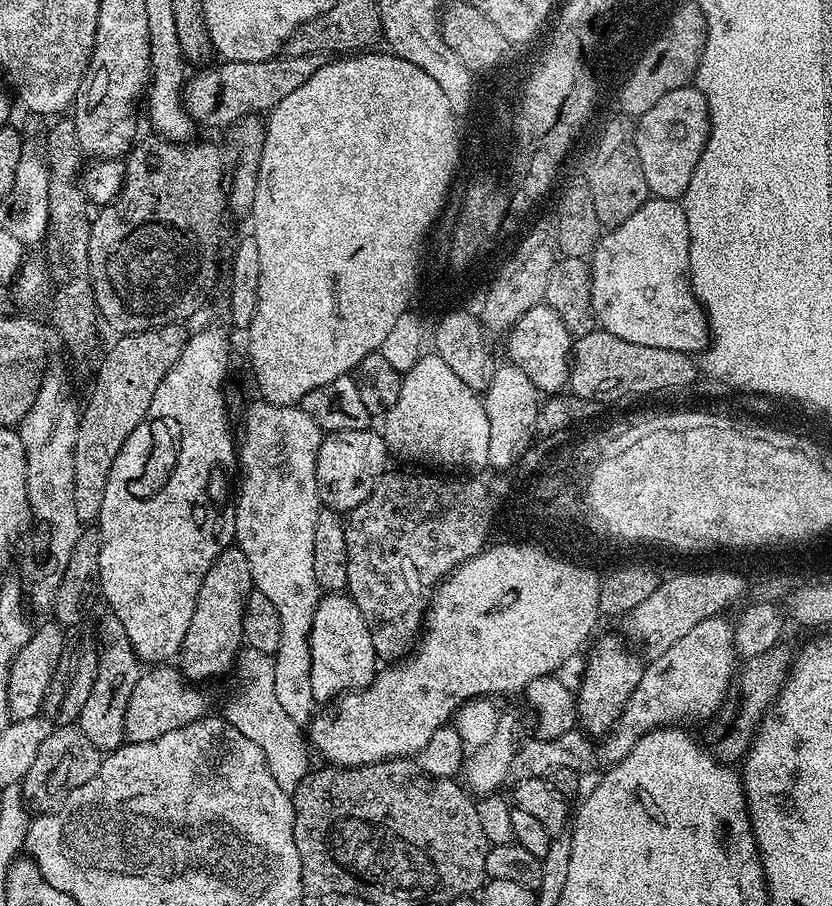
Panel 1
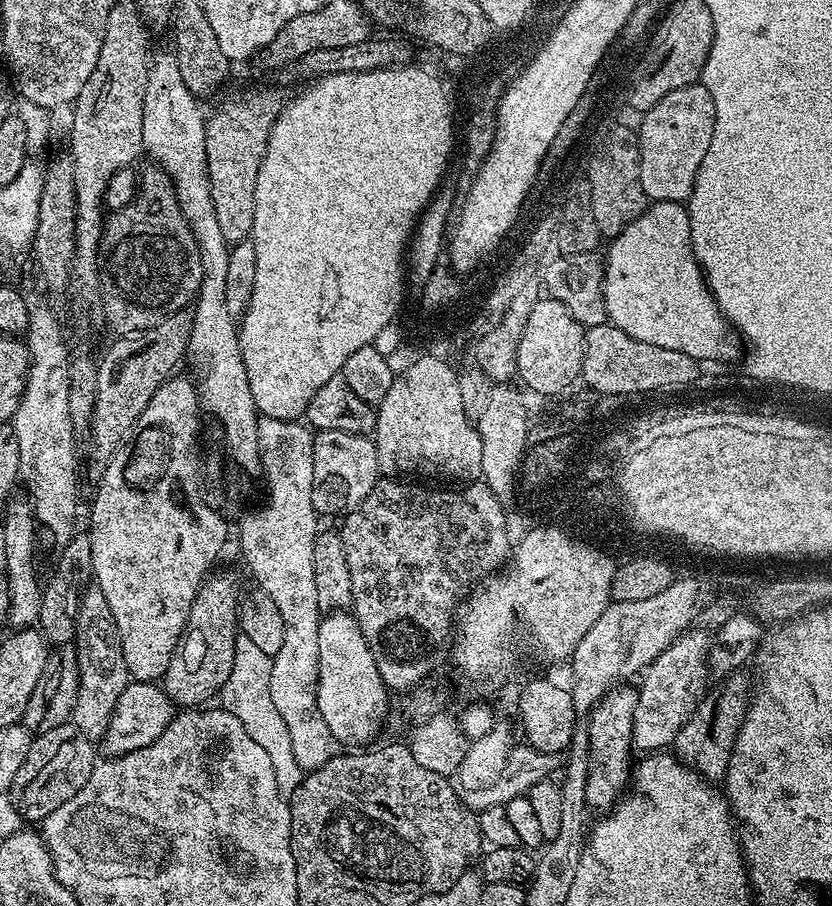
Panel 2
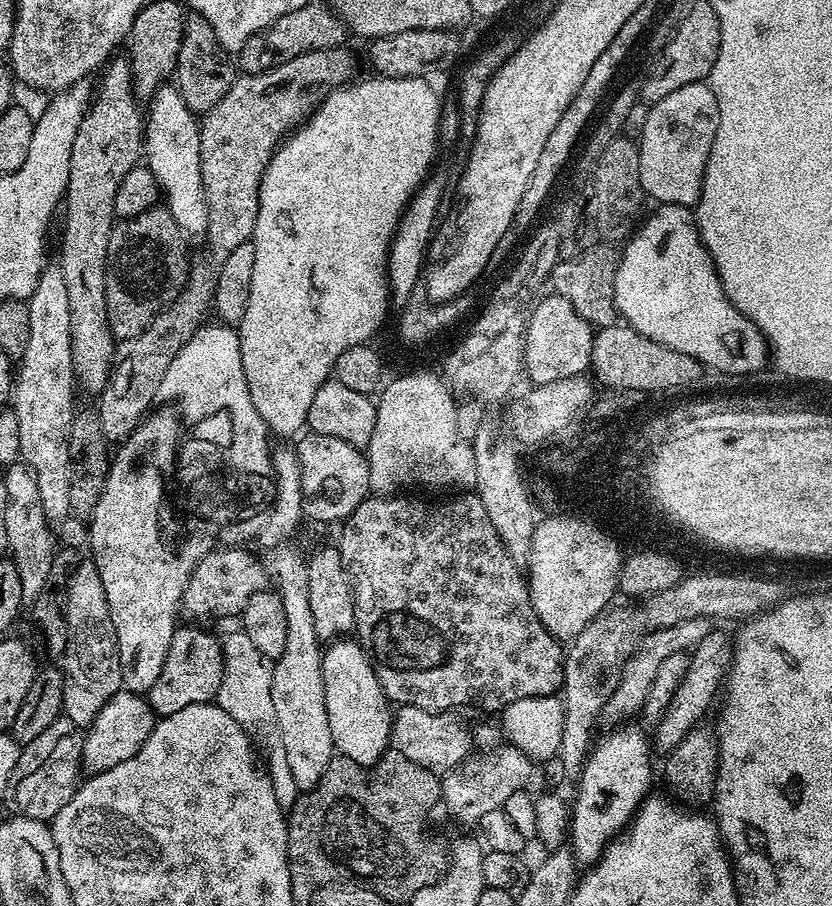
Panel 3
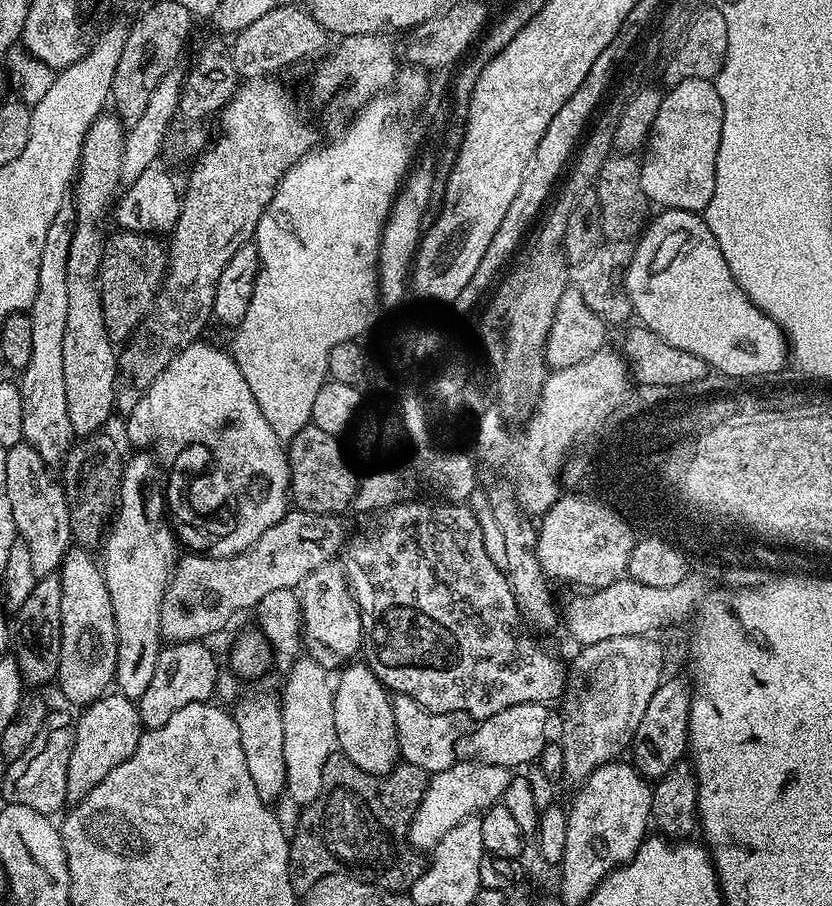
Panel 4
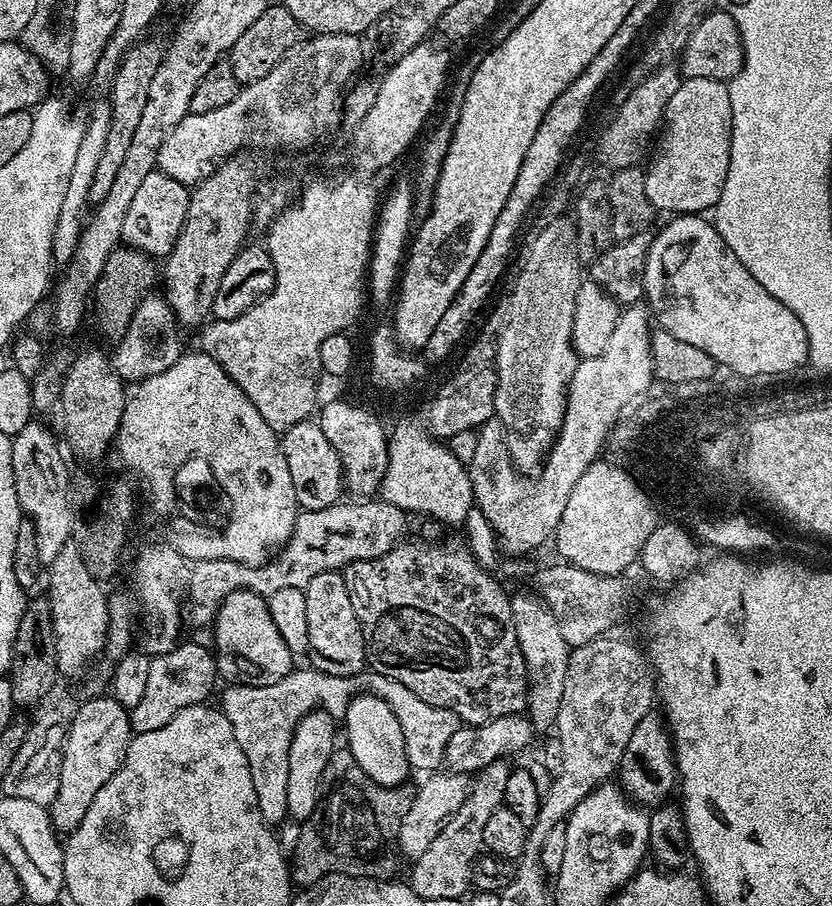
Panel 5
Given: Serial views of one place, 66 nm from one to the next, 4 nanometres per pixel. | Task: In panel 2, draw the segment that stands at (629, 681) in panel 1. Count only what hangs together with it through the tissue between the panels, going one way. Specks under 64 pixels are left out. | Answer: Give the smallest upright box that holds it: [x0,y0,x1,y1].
[586,682,639,810]

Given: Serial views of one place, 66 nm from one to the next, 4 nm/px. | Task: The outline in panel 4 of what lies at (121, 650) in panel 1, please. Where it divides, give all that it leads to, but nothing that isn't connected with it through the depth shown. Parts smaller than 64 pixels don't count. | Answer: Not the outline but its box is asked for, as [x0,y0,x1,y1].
[60,548,116,706]

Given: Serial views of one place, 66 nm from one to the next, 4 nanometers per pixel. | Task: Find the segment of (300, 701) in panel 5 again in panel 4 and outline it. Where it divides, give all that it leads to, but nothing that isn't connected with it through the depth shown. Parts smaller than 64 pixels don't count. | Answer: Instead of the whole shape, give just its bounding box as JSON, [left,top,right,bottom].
[234,694,474,802]

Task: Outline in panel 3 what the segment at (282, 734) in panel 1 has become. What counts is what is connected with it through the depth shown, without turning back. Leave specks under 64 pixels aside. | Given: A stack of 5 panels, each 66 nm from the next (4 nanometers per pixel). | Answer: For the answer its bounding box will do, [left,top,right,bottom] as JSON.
[214,628,300,812]

